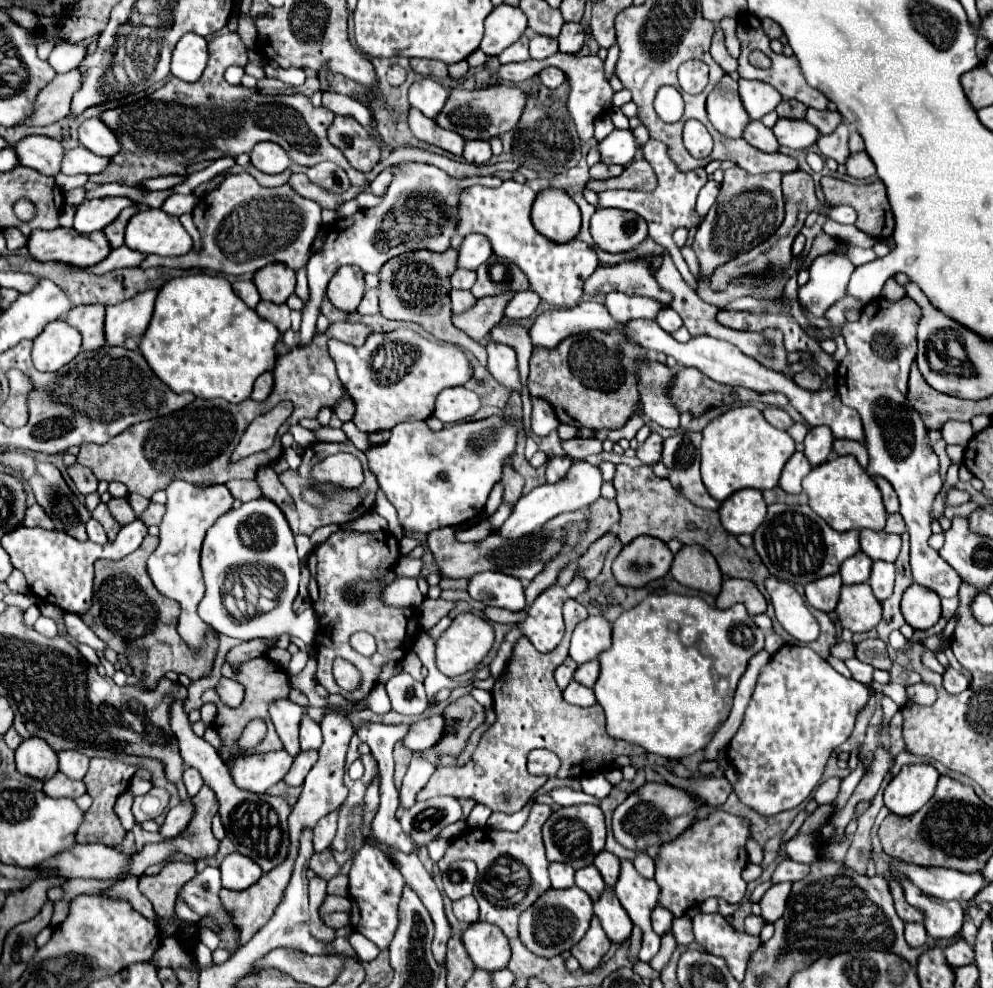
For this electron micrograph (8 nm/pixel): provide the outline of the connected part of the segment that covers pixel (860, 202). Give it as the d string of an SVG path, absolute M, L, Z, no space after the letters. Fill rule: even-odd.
M822 178L822 192L826 204L846 204L858 212L856 228L872 238L890 238L894 232L894 218L886 198L886 188L880 180L872 184L848 184L838 178Z

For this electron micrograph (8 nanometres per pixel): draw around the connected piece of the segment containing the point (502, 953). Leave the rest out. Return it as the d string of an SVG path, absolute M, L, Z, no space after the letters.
M478 920L466 928L466 936L462 934L462 940L468 956L478 968L494 972L508 966L512 950L498 926Z

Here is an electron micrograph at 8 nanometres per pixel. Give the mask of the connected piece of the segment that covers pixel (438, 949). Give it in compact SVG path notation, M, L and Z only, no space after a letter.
M390 852L390 858L394 860L394 864L398 864L398 870L402 872L406 884L418 894L418 898L422 900L422 904L426 906L426 910L432 916L432 922L436 926L436 934L434 934L434 942L432 942L432 954L436 958L436 962L440 966L446 964L446 942L450 938L450 924L446 920L444 914L444 904L442 904L442 894L438 892L432 876L424 870L420 858L412 852L412 854L404 854L404 852Z

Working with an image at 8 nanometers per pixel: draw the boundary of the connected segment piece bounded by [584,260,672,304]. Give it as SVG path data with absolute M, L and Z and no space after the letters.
M644 260L620 262L616 266L598 266L584 284L584 294L624 292L628 296L648 296L670 304L672 296L660 288L652 270Z

